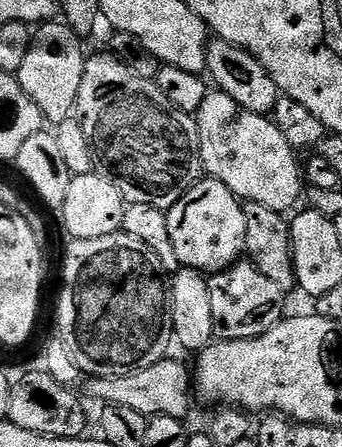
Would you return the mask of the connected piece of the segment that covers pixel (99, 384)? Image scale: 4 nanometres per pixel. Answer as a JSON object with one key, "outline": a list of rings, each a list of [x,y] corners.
{"outline":[[[167,357],[156,361],[156,365],[148,365],[148,369],[136,369],[130,375],[113,375],[112,377],[90,377],[84,383],[84,395],[100,397],[108,405],[125,405],[128,409],[136,409],[136,413],[144,416],[163,415],[189,420],[190,402],[195,402],[196,395],[192,390],[192,371],[178,359]]]}

